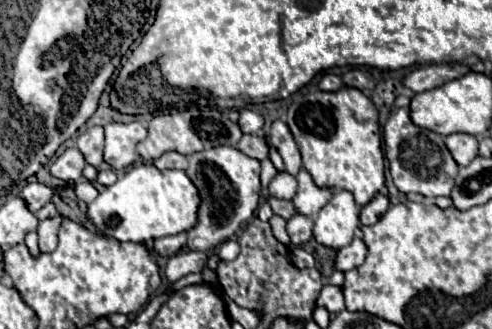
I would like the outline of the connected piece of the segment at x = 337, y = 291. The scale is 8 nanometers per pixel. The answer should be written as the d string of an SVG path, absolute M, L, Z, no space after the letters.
M325 284L319 292L319 298L315 302L315 306L327 308L327 312L341 312L345 308L343 302L343 290L335 284Z

